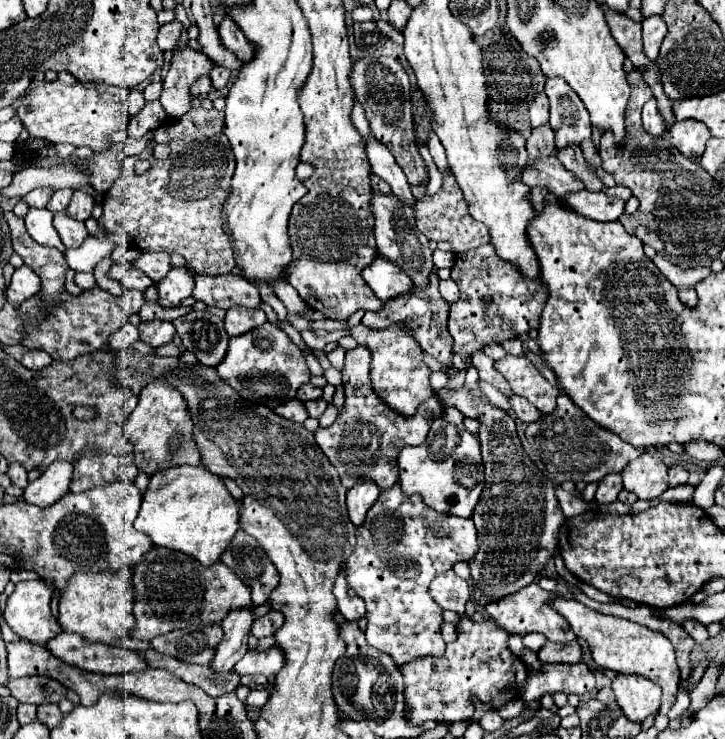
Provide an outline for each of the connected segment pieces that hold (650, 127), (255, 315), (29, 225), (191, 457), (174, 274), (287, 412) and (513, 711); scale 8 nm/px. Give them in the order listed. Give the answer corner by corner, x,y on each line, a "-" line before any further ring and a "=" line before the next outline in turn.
648,100
642,108
642,124
644,130
652,136
664,136
666,134
666,122
662,120
662,114
656,108
656,100
=
234,306
226,312
226,332
230,336
240,336
246,334
266,322
266,314
260,308
242,308
=
30,208
26,214
26,230
32,236
34,242
42,244
42,246
50,246
50,248
58,248
60,252
64,252
64,244
56,232
56,228
52,226
52,218
54,212
50,210
38,210
38,208
=
156,378
152,384
144,386
138,396
138,406
126,422
126,436
134,444
136,466
140,472
152,476
158,470
190,464
200,464
200,452
192,440
192,420
188,406
178,390
174,390
164,378
=
172,268
170,274
158,282
158,304
160,306
178,306
194,290
194,278
186,268
=
292,398
284,404
280,404
274,412
278,412
280,416
288,418
288,420
294,420
294,422
304,422
308,418
308,412
304,408
304,404
298,400
298,398
=
518,697
516,700
508,702
508,704
499,708
497,711
504,720
507,720
517,717
524,710
524,708
524,701
521,697

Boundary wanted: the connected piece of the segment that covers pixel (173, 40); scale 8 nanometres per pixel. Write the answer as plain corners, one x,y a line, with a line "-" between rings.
168,22
164,26
160,26
158,30
158,46
162,50
174,50
178,40
182,34
182,24
180,22

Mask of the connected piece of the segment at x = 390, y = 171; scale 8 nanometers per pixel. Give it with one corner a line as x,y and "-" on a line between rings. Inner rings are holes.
368,138
366,154
370,160
372,172
390,184
392,194
398,196
398,200
402,200
402,204
414,208
414,196
410,192
410,184
406,182
406,176
404,176
402,168
396,164
390,150
384,148
376,138

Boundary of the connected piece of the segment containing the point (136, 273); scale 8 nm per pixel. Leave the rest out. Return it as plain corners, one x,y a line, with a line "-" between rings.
128,268
128,274
122,278
122,284
124,284
124,288
134,288
134,290
146,290
148,286
152,286
152,280
144,274
144,272
140,272
140,270
136,270
136,268

